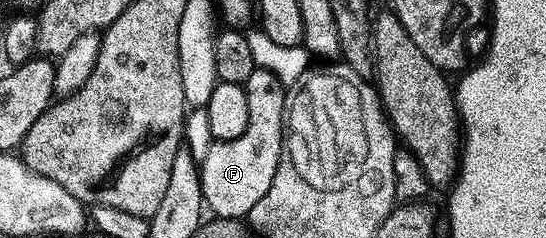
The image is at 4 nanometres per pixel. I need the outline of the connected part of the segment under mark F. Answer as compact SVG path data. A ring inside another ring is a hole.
M253 78L245 84L249 97L249 129L245 129L244 135L237 140L219 142L219 151L208 155L208 159L201 164L204 204L212 216L221 219L246 220L253 205L269 193L283 159L289 95L279 85L259 88L259 82L258 78Z

